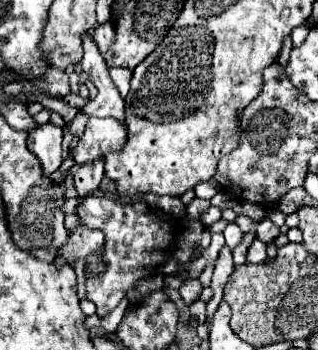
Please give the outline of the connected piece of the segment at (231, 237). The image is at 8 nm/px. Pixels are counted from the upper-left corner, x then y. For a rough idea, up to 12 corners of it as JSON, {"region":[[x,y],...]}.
{"region":[[235,222],[223,232],[226,245],[233,249],[241,242],[243,232]]}

